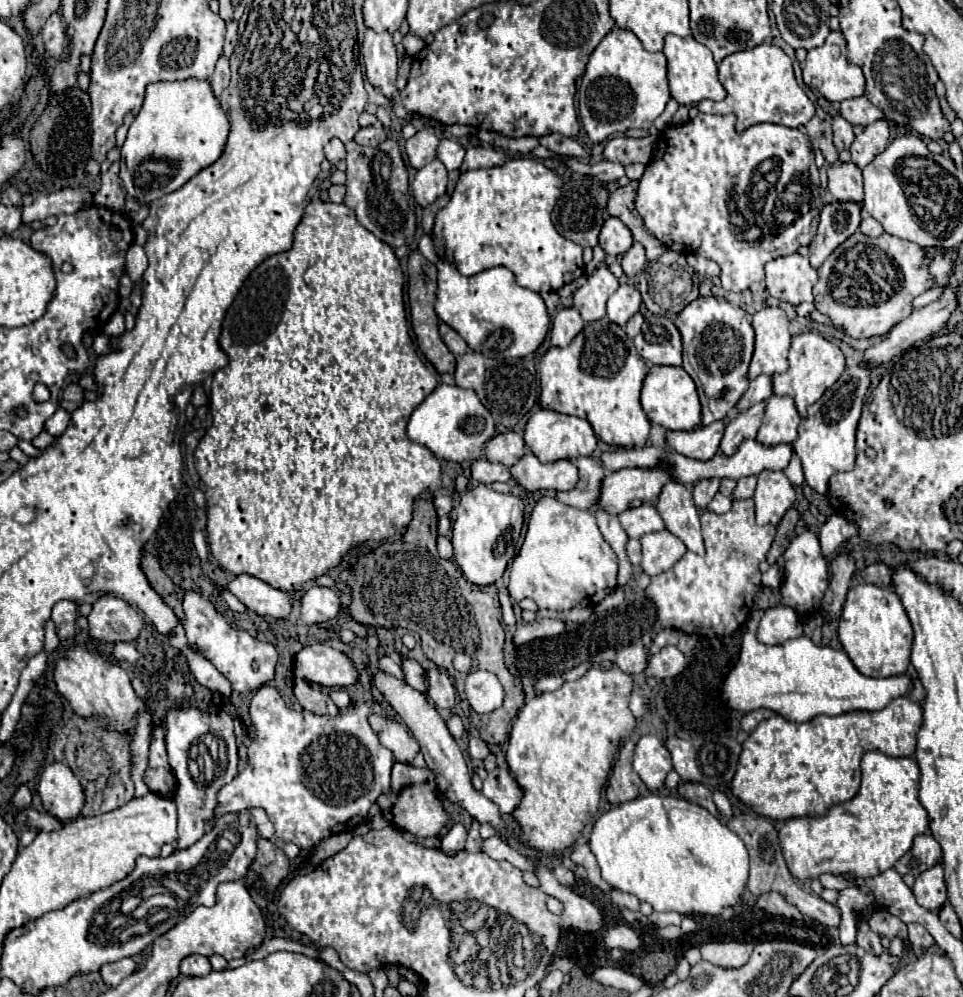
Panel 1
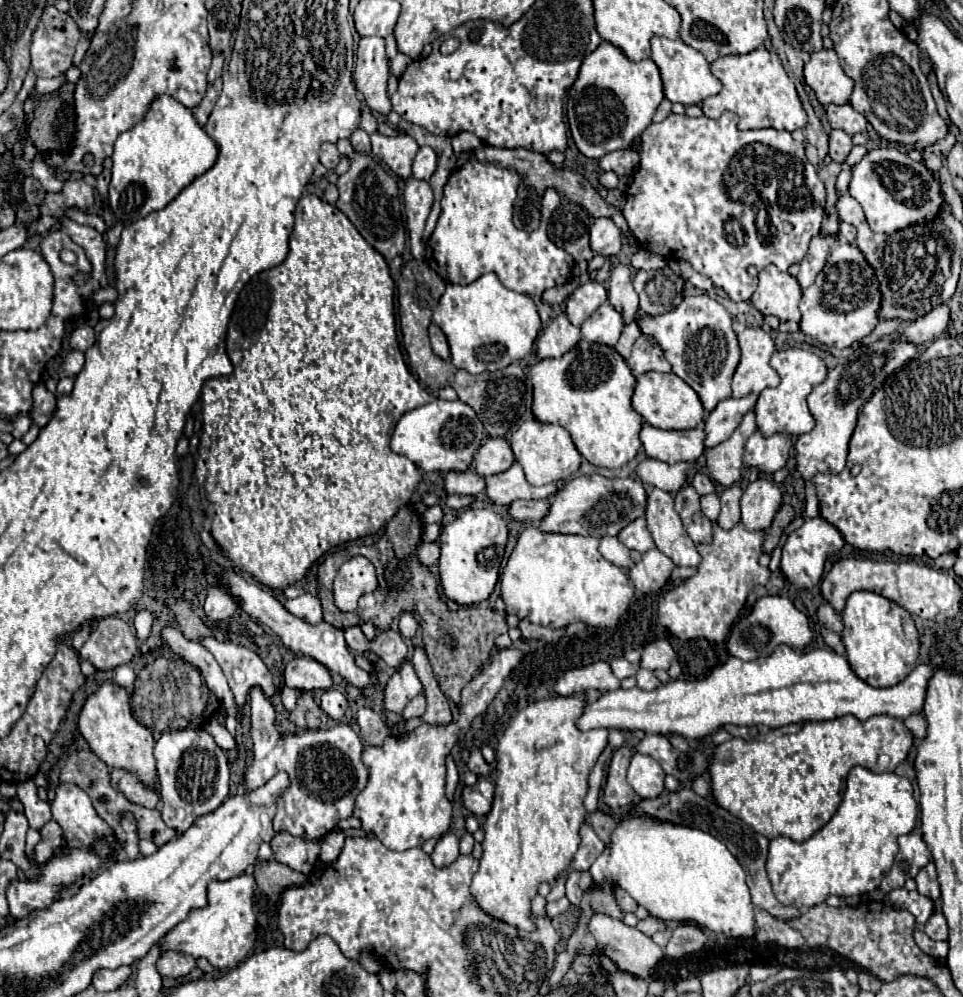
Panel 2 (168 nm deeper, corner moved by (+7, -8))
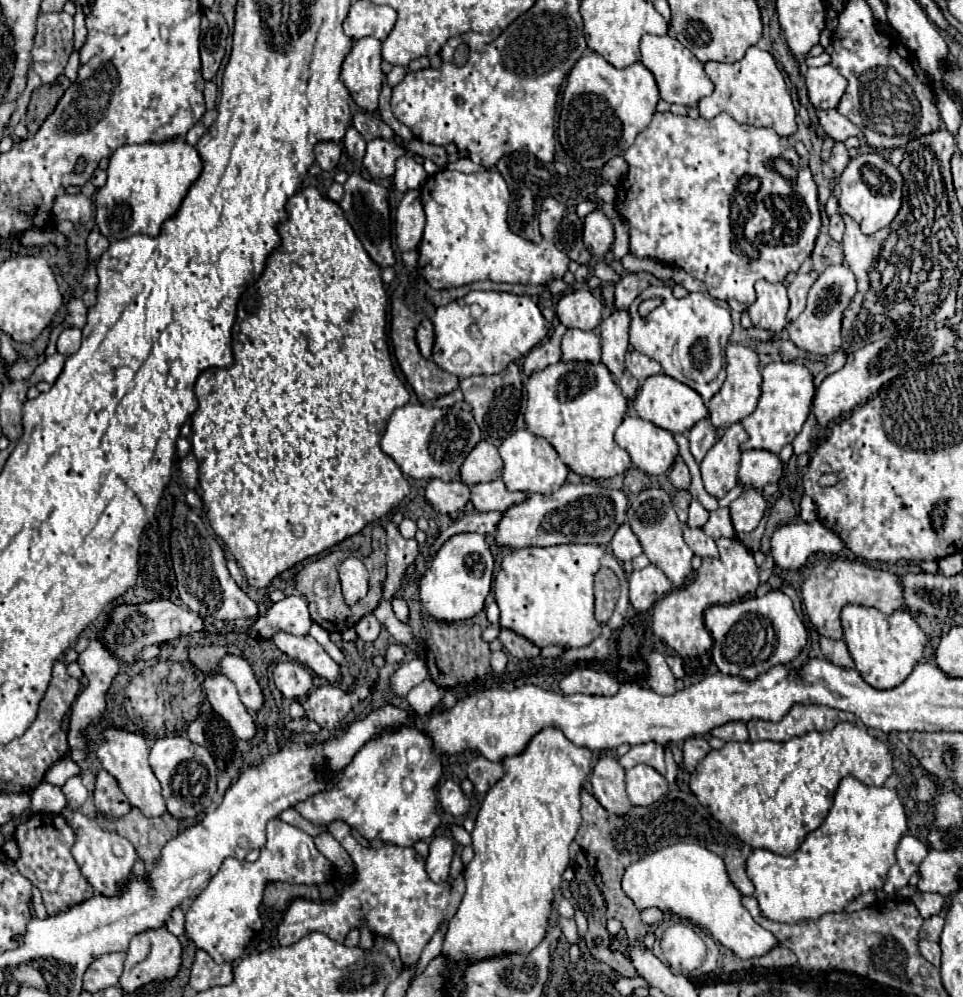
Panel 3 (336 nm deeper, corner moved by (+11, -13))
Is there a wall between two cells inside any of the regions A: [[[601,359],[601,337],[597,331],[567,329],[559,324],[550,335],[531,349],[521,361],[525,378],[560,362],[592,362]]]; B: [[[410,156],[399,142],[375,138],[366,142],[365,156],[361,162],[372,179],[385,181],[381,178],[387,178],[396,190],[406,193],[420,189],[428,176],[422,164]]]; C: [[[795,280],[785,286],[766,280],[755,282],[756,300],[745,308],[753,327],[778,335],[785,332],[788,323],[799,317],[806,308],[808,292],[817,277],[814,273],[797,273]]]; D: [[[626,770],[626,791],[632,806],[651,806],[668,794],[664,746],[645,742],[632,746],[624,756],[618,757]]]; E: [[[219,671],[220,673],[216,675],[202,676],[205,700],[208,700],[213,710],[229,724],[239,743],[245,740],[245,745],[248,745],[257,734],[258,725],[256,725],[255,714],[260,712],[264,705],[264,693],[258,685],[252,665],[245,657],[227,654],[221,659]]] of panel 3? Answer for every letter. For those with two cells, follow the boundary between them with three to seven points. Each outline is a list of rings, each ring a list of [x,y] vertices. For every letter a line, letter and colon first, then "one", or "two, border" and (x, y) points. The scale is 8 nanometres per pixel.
A: two, border (567, 329), (560, 338), (560, 361)
B: two, border (406, 154), (402, 154), (394, 162), (394, 169), (390, 180)
C: two, border (787, 286), (785, 289), (789, 305), (785, 319), (788, 322)
D: two, border (626, 770), (637, 763), (646, 763), (663, 775)
E: two, border (220, 673), (234, 685), (242, 704), (254, 714)

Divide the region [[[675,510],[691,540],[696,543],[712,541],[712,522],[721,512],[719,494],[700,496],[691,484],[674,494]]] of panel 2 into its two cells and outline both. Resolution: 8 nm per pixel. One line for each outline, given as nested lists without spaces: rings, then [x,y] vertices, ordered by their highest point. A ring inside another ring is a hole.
[[[691,484],[674,494],[675,510],[691,540],[696,543],[712,541],[712,521],[709,521],[701,509],[700,495]]]
[[[711,493],[700,496],[701,509],[709,521],[716,522],[721,512],[719,494]]]

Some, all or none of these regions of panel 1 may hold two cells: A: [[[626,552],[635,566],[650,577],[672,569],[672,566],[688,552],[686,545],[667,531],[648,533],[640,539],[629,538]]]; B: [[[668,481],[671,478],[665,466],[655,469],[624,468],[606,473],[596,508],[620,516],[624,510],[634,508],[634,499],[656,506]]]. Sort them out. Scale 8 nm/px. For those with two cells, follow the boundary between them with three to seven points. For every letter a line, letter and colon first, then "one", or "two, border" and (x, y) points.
A: two, border (639, 539), (641, 549), (639, 568)
B: one

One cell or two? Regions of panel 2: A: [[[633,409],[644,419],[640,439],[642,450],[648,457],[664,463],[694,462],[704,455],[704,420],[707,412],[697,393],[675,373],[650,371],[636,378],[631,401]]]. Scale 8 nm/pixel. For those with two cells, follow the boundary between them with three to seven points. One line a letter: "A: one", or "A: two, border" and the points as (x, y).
A: two, border (644, 423), (647, 422), (657, 428), (678, 430), (702, 425)

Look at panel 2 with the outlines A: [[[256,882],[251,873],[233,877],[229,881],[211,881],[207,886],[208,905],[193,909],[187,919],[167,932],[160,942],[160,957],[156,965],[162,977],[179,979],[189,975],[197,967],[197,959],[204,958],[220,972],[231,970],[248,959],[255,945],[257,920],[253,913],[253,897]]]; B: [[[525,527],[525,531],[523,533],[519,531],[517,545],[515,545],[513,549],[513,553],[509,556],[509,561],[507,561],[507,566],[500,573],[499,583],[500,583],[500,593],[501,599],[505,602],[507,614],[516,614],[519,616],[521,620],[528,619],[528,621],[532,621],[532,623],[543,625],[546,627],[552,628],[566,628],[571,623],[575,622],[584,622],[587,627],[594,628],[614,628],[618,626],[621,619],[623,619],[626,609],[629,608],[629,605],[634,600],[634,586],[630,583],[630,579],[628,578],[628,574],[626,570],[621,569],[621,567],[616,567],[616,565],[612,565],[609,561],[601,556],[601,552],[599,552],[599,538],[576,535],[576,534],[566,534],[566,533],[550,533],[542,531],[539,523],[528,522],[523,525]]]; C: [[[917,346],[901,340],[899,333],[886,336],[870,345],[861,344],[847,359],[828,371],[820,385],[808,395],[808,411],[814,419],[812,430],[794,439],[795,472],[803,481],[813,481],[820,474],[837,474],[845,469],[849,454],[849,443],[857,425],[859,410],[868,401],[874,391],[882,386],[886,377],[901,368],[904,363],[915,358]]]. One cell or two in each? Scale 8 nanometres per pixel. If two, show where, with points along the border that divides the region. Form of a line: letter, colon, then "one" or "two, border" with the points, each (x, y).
A: two, border (160, 954), (165, 951), (176, 950), (186, 952), (196, 959)
B: one
C: one

